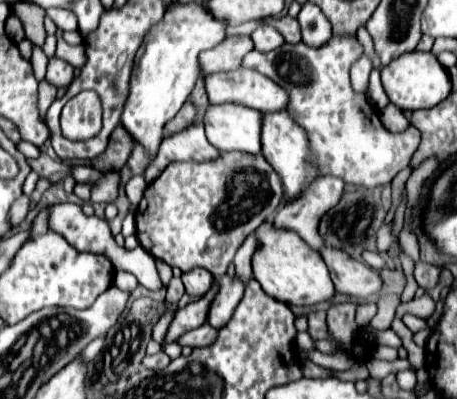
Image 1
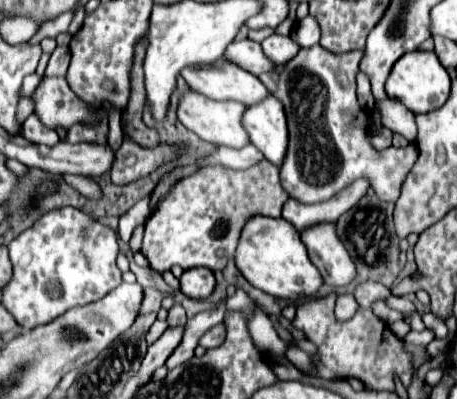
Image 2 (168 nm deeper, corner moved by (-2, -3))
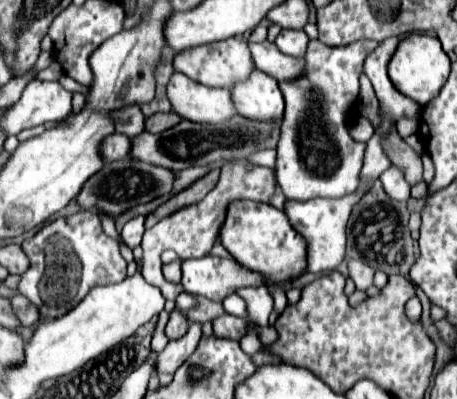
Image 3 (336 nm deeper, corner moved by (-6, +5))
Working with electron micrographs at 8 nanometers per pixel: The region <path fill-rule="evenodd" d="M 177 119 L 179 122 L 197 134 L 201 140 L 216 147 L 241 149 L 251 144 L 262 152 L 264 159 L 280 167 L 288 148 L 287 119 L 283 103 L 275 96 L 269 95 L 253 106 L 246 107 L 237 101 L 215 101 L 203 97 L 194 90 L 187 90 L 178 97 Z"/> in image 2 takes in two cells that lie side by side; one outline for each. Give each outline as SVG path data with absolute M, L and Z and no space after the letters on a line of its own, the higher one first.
M187 90L178 97L177 119L179 122L197 134L201 140L215 145L216 147L229 147L231 149L241 149L248 146L249 137L243 129L242 117L246 106L237 101L215 101L203 97L194 90Z
M269 95L253 106L246 107L242 117L243 129L247 132L249 143L262 152L264 159L280 167L288 148L288 129L283 103Z

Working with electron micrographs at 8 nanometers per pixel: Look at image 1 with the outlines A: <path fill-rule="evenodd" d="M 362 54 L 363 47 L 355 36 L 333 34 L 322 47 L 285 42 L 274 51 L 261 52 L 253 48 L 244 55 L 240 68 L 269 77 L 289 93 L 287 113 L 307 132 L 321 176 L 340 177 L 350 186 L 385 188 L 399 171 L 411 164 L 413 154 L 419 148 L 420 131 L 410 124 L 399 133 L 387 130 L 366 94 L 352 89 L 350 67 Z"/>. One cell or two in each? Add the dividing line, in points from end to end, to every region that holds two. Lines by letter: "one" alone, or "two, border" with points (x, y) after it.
A: one

